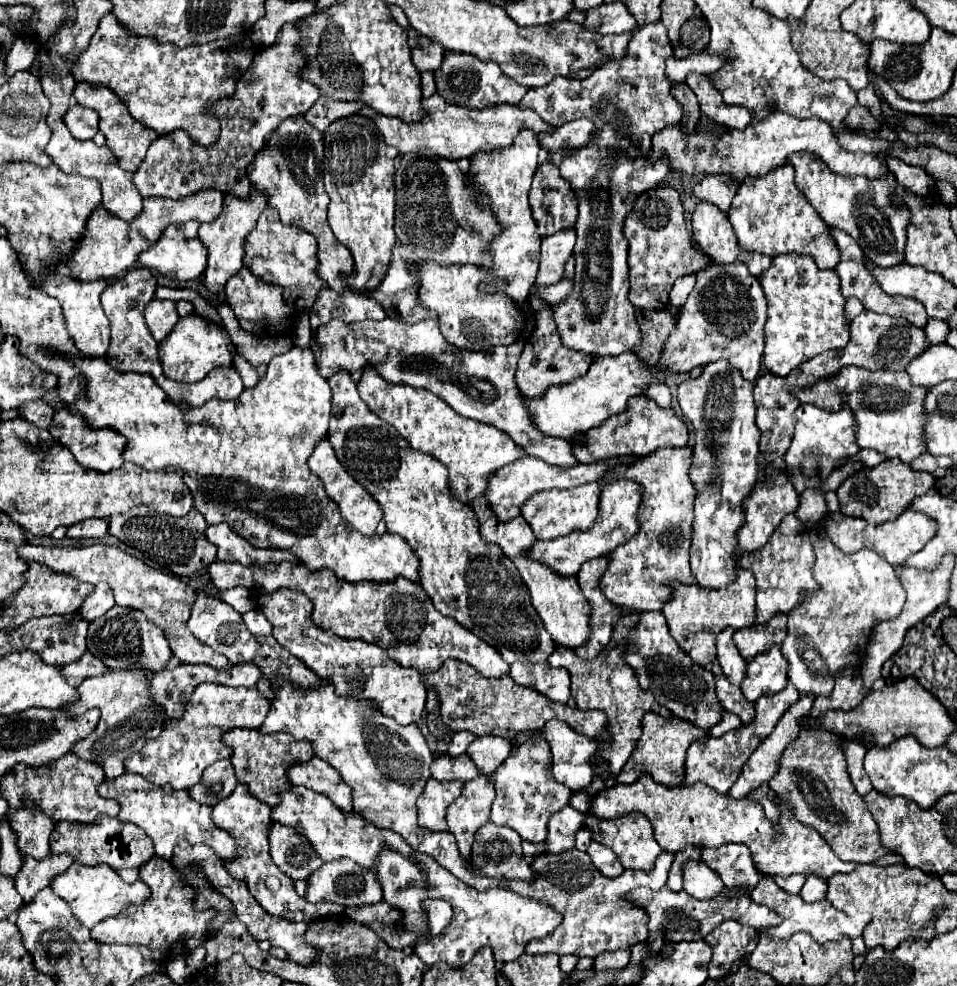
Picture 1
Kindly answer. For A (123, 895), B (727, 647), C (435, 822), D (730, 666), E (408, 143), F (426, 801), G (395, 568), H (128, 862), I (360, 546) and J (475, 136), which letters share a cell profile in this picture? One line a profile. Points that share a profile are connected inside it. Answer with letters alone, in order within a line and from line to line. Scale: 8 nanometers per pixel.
A
B D
C F
E J
G I
H

